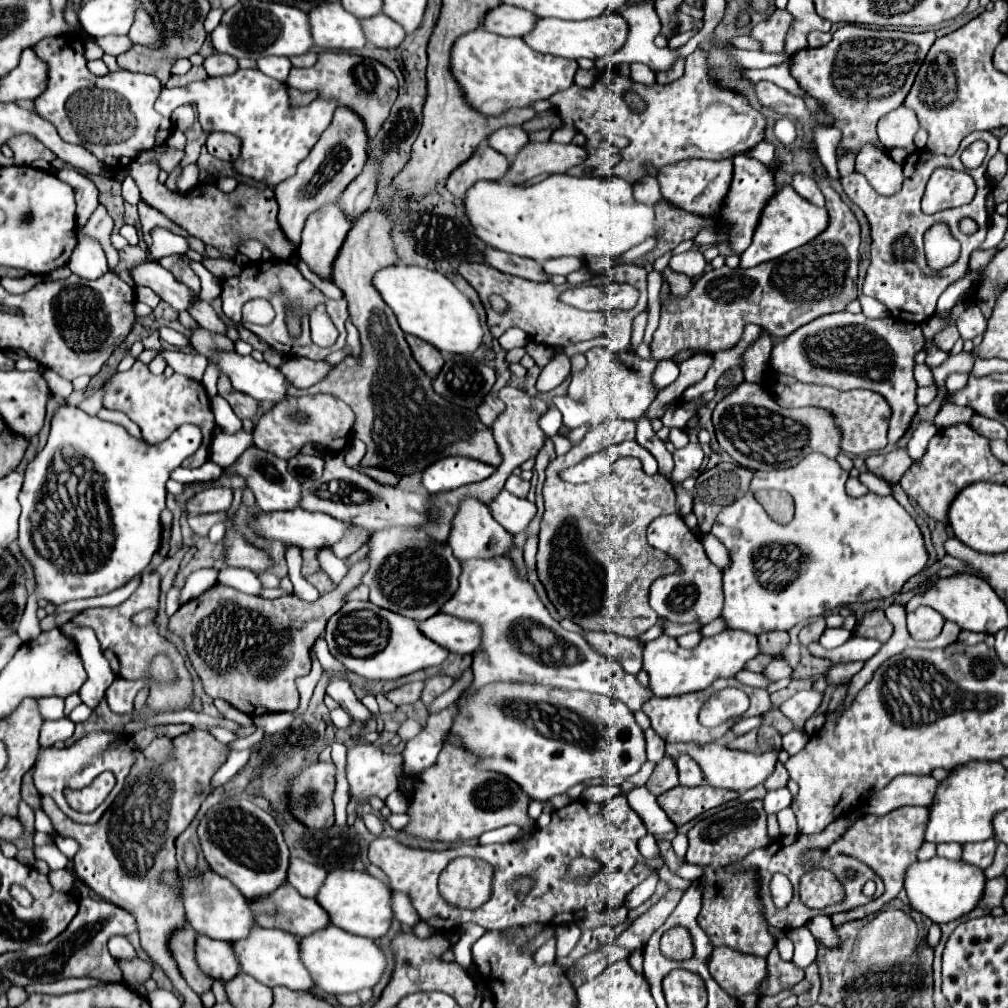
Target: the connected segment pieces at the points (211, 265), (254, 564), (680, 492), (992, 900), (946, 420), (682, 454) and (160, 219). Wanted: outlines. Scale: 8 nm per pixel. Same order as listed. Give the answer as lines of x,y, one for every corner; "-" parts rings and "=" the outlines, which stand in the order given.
203,258
201,262
215,278
225,278
225,276
237,276
239,274
239,266
235,264
235,260
227,260
227,258
=
229,522
227,524
227,564
231,568
249,568
255,574
265,572
265,568
271,566
267,552
251,546
241,536
237,536
231,528
233,524
=
673,484
673,486
675,486
675,492
677,492
677,514
685,516
685,514
689,514
691,508
693,508
693,504
691,504
693,496
691,496
687,490
683,490
681,484
=
1003,876
999,878
993,878
993,880
987,880
985,882
985,890
983,890
983,896
979,900
979,904
975,906
975,910
971,910
967,916
963,916
961,920
967,920
967,918
975,918
975,916
985,916
989,914
991,908
995,906
1001,906
1001,900
1003,896
1007,894
1007,882
1003,880
=
943,404
941,410
935,416
935,426
939,430
947,428
947,426
955,426
955,424
969,424
973,416
973,410
969,406
955,406
955,404
=
689,444
681,450
675,450
673,460
675,460
675,466
673,466
671,478
675,482
683,482
685,478
691,476
693,470
699,470
699,466
703,462
703,450
699,448
699,444
=
143,200
137,204
139,206
139,218
141,218
141,226
143,226
143,232
145,234
149,234
149,230
151,228
155,228
155,226
165,226
165,228
169,228
171,232
175,232
175,234
181,234
181,236
189,236
183,228
179,228
177,224
173,224
169,218
165,218
159,210
155,210
153,206
149,206
149,204
145,204

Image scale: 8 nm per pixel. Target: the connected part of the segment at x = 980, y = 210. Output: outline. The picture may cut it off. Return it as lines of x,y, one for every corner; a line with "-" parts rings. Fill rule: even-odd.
973,132
973,134
969,134
961,142
955,156
951,156
951,158
947,158
943,154
931,154
927,150
915,150
913,154
907,156
907,160
903,164
903,176
905,176
903,188
893,196
879,196
869,186
867,178
859,172
853,172
853,174
841,178
845,194
849,196
849,200
853,204
857,204
863,210
863,214
867,216
869,228
871,228
871,264
867,268
867,276
865,276
865,282
863,282
863,294
873,296
881,304
885,304
891,310
895,320
915,322
915,324
919,324
921,320
927,320
935,312
937,298
945,292
945,288
951,282
963,278
965,272
969,270
969,256
975,248
981,246
981,242
985,240
985,234
987,234
989,214
987,214
987,208
985,208
985,200
987,200
989,192
993,190
993,186
987,178
987,162
991,160
991,156
997,150
999,150
999,138
995,138
991,132
-
975,140
985,140
989,144
989,150
987,150
985,162
971,172
973,178
977,180
977,194
975,194
973,202
969,202
965,206
959,206
959,208
947,208
947,210
941,210
937,214
923,214
921,198
923,198
923,192
925,192
925,180
931,176
931,172
937,166
961,166
961,160
959,160
961,152
969,144
973,144
-
963,218
971,218
971,220
977,222
977,232
975,234
963,234
961,232
959,222
-
933,222
951,224
953,236
961,242
961,258
951,268
947,268
943,274
933,272
925,264
925,254
923,254
923,234

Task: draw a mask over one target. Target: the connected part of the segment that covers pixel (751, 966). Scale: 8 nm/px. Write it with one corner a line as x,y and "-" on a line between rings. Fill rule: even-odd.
715,948
709,956
707,966
713,980
735,998
757,994
761,980
767,974
765,960
755,960
755,956
749,956
747,960
747,956
727,952
727,948

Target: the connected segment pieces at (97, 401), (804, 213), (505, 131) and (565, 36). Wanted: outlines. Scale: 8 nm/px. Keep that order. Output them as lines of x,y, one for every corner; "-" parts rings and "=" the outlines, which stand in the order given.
102,386
94,395
86,398
80,403
79,408
89,415
97,415
99,410
103,407
104,392
104,386
=
783,184
781,190
777,190
767,200
767,204
765,204
761,216
759,216
759,224
755,228
755,234
753,234
753,242
741,254
739,268
753,268
757,264
763,264
763,262
769,262
773,258
779,258
779,256
783,256
783,254
807,244
809,240
813,240
819,232
823,232
825,226
827,226
827,210
811,204
805,198
801,198
793,190
793,186
=
503,126
503,128
495,130
487,138
487,142
491,148
501,152
507,160
513,160
515,154
529,142
529,138
521,126
=
607,14
607,16
597,16
581,22
567,22
567,20
555,20
555,18
539,18
535,22
535,28
523,36
525,44
529,44
533,50
539,50
543,54
553,54
553,56
563,56
563,58
603,58
609,52
621,48
627,40
627,22
617,16
617,14

